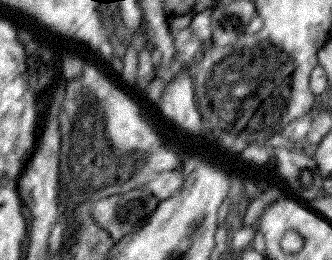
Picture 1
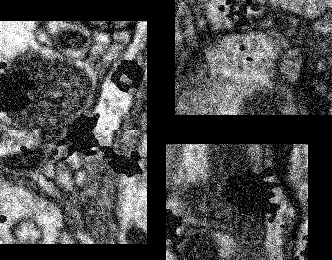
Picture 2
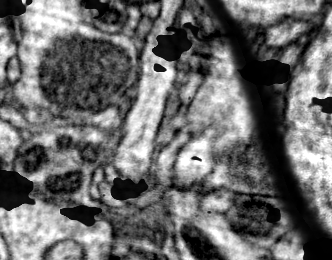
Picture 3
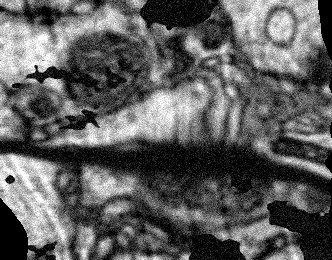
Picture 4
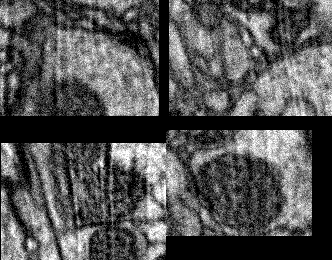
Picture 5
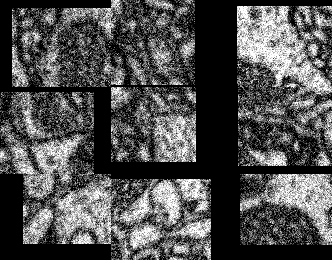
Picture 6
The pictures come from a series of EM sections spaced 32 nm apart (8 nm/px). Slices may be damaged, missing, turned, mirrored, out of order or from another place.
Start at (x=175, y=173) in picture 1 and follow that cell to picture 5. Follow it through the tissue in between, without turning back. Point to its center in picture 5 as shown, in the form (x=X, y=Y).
(x=160, y=232)

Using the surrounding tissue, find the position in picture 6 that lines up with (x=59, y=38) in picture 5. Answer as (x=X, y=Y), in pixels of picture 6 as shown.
(x=163, y=125)

